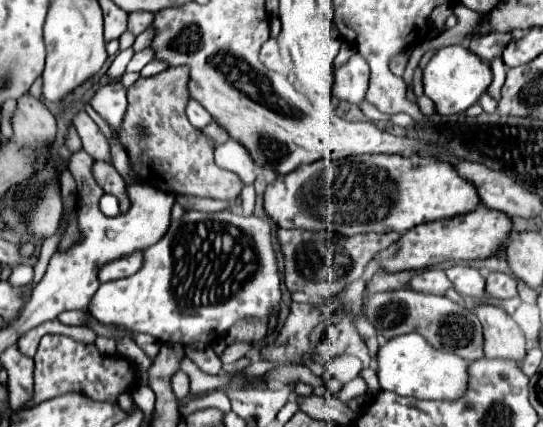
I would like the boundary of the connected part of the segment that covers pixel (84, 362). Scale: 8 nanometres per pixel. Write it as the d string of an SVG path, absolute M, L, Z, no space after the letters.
M47 334L41 338L39 350L35 354L35 386L33 396L29 404L23 406L23 410L55 398L65 392L81 392L93 400L107 400L117 402L117 394L121 390L133 390L137 388L137 368L123 356L103 356L93 344L77 342L69 336L59 334Z

